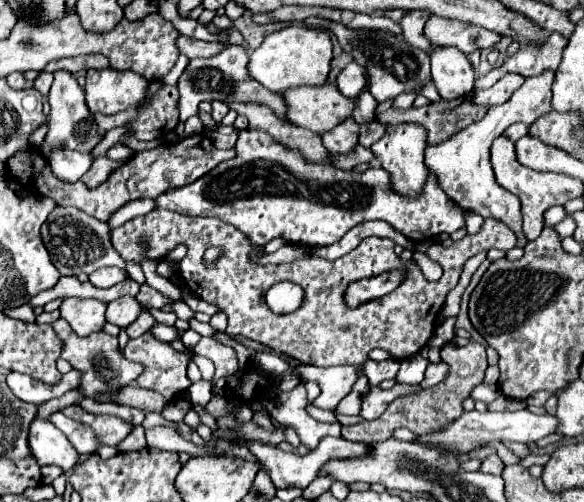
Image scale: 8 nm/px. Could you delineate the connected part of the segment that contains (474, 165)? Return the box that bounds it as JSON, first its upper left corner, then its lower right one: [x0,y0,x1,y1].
[425,72,555,246]

